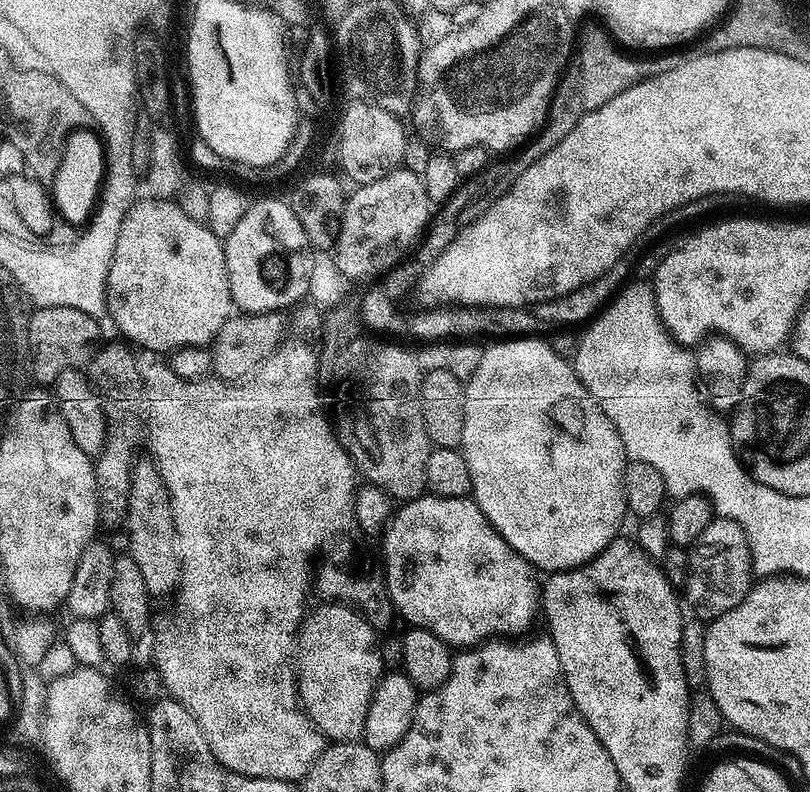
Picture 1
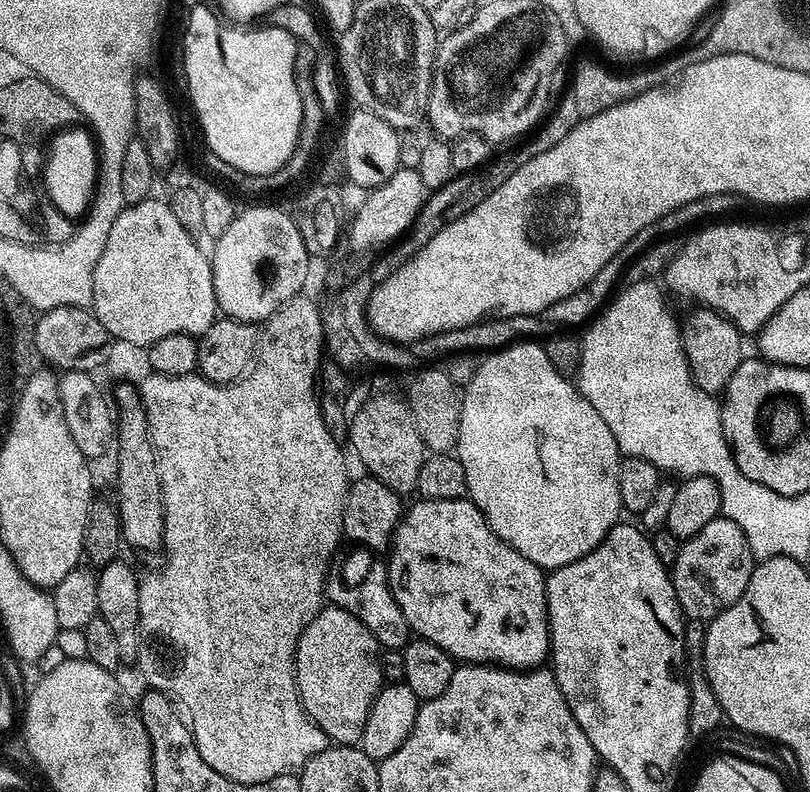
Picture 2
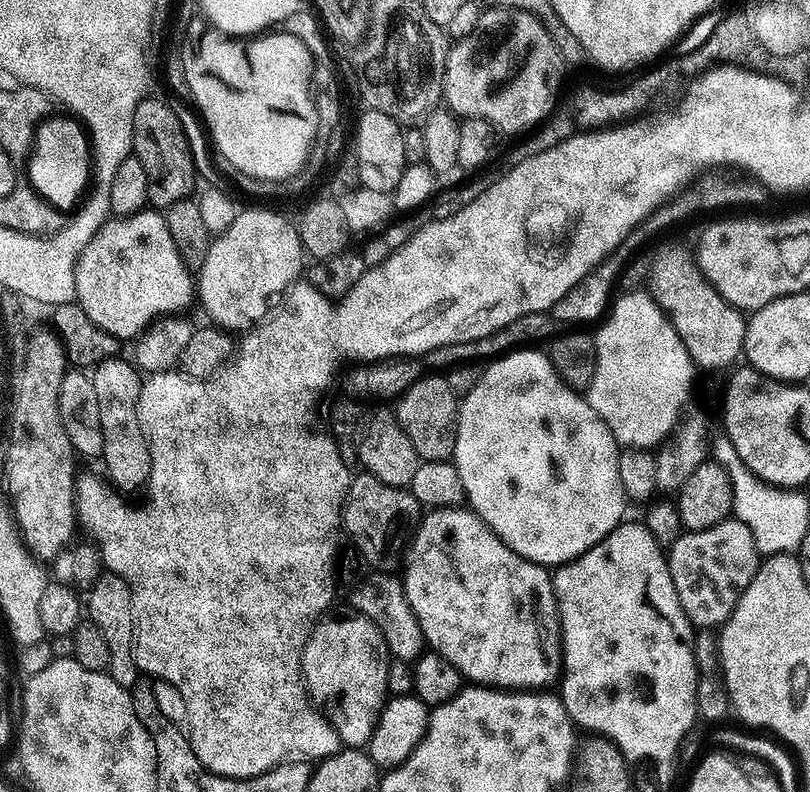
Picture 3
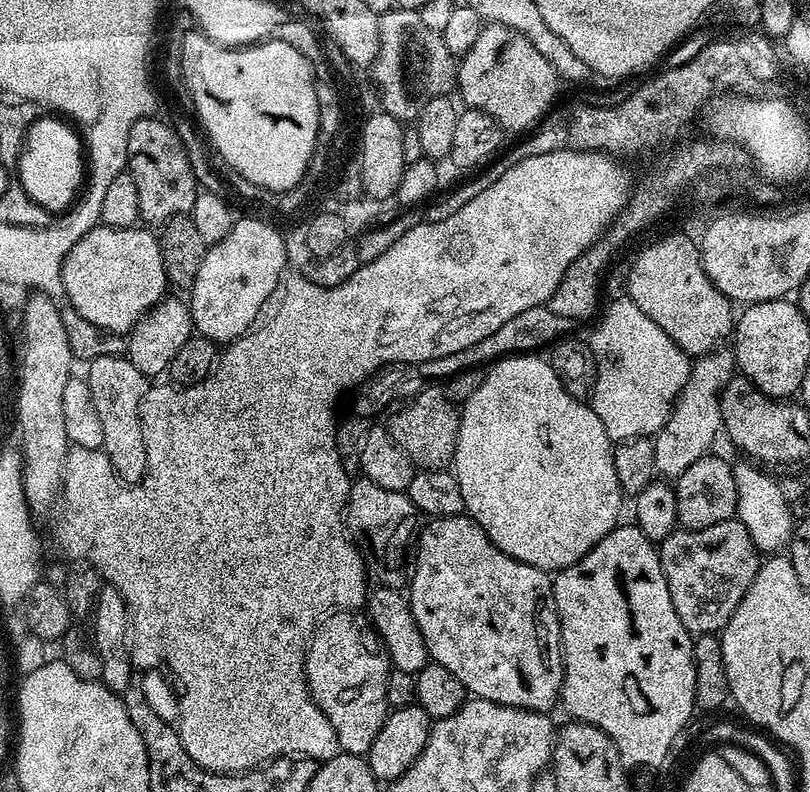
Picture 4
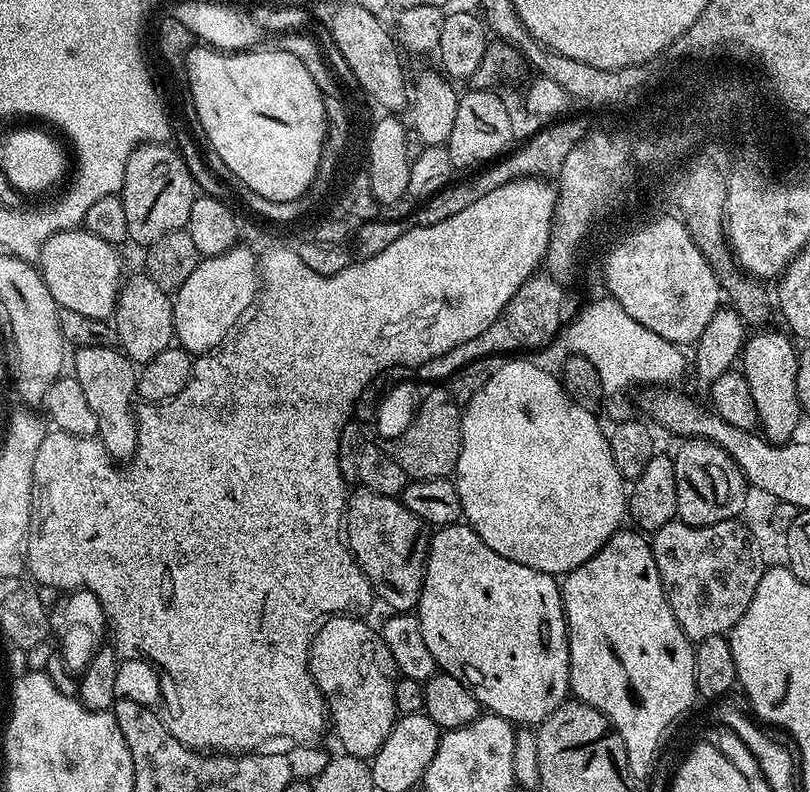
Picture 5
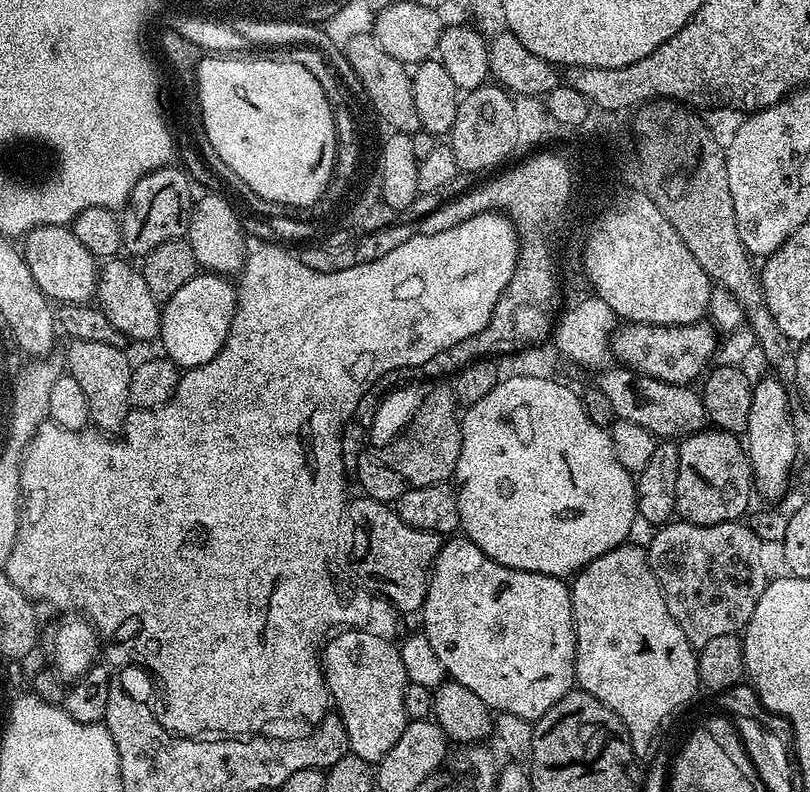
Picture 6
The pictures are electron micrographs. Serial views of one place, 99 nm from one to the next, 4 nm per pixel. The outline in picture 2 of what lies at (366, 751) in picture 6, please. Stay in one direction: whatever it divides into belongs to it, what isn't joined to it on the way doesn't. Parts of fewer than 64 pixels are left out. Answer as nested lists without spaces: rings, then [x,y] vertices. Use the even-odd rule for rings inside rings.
[[[331,606],[308,629],[300,647],[300,685],[304,701],[316,716],[313,722],[336,746],[356,746],[366,730],[370,706],[382,685],[384,671],[380,668],[382,649],[379,642],[350,614]]]

